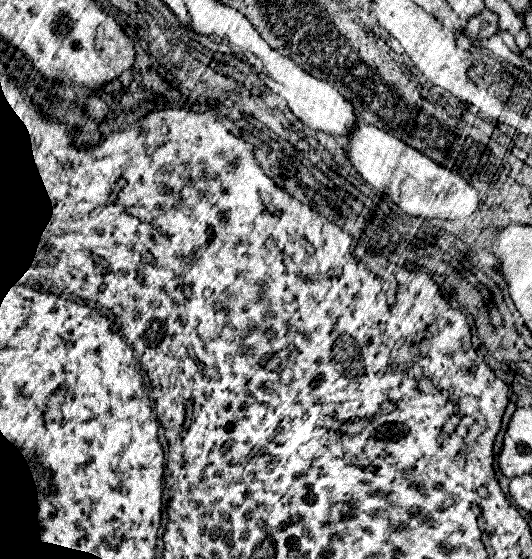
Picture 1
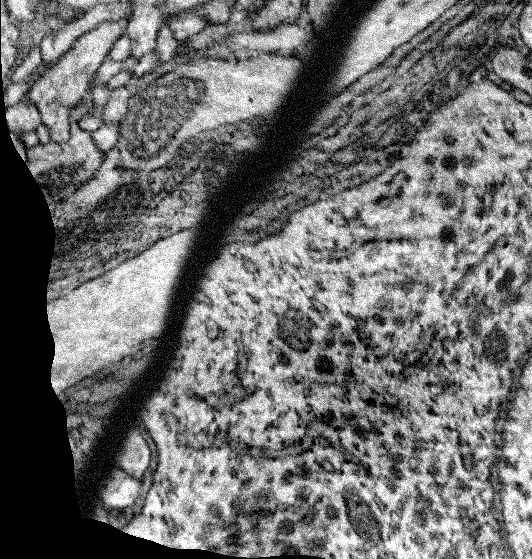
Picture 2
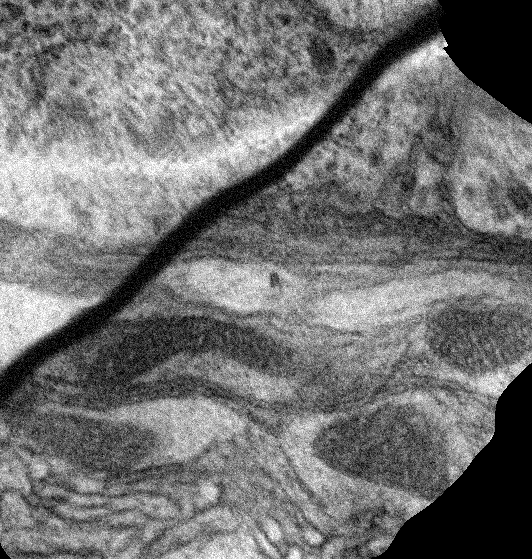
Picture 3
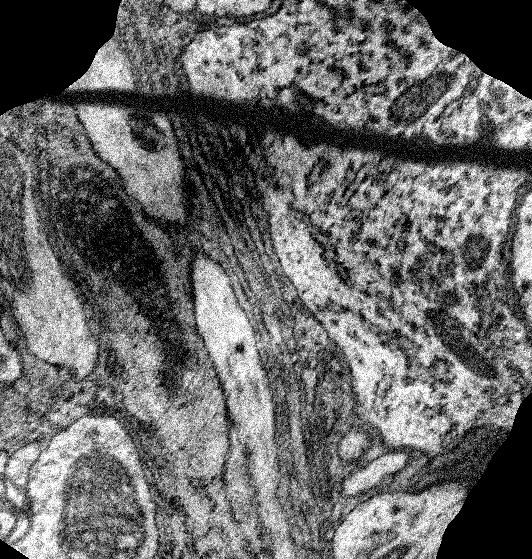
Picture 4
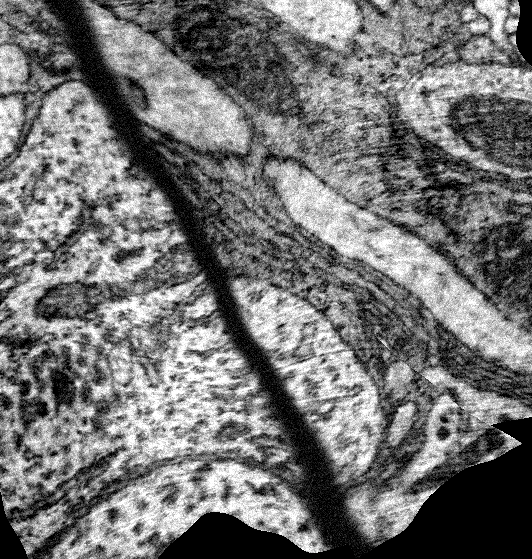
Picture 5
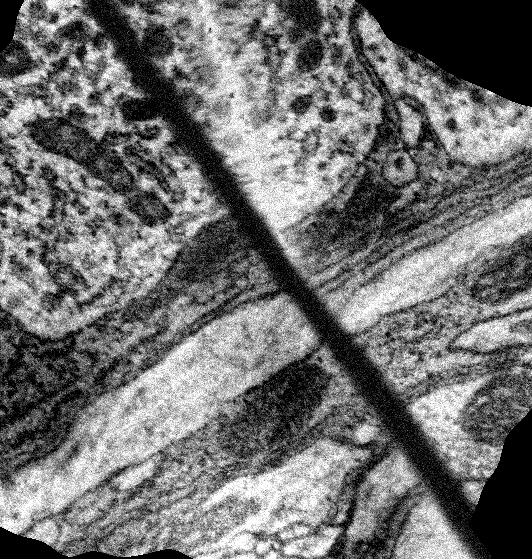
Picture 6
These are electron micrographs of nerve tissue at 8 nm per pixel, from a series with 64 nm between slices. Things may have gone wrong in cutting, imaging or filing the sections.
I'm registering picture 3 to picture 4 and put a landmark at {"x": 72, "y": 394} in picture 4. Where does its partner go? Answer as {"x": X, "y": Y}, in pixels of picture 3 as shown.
{"x": 249, "y": 439}

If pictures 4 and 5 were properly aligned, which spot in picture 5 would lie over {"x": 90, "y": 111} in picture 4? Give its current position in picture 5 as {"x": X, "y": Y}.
{"x": 103, "y": 18}

